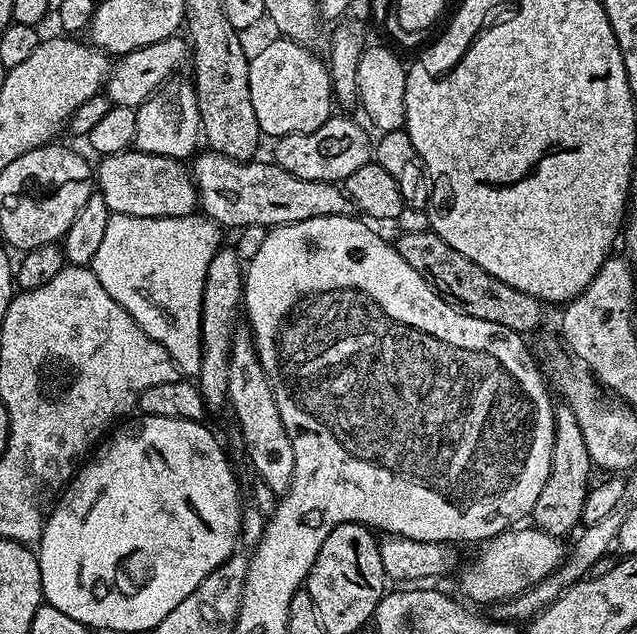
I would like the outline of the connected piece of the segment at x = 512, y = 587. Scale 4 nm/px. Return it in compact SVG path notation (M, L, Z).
M512 528L504 530L502 534L490 539L482 547L483 550L467 567L463 570L463 575L459 578L459 586L472 598L475 602L491 602L490 604L498 604L517 596L521 592L525 592L529 588L533 588L533 584L541 584L541 580L545 580L545 576L555 573L559 569L565 557L564 543L553 535L547 534L538 528L530 528L531 530L519 530L523 528Z

